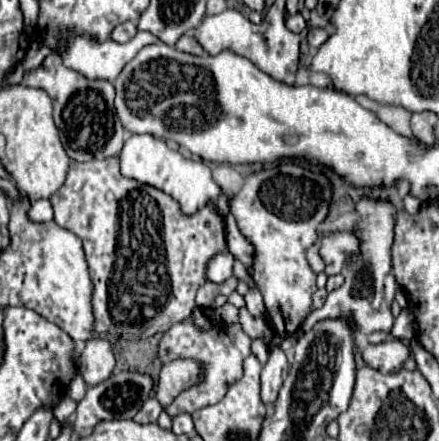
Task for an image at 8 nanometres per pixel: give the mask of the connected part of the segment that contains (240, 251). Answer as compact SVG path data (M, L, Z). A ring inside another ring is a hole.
M228 214L226 218L226 242L228 242L228 250L236 256L236 260L240 260L244 266L252 266L256 260L256 252L254 246L250 244L250 240L246 240L246 236L240 234L236 220L232 214Z

